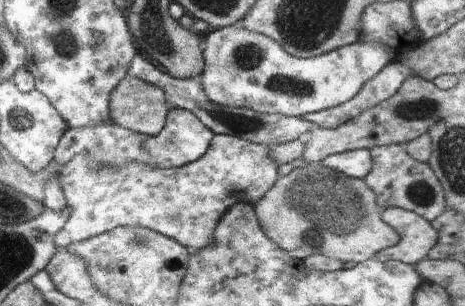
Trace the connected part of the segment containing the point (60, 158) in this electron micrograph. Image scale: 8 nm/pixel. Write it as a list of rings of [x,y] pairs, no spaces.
[[[172,107],[167,114],[163,130],[155,136],[133,132],[114,123],[99,124],[91,128],[68,128],[55,147],[54,161],[60,169],[69,164],[73,156],[83,154],[91,162],[109,166],[123,166],[135,160],[151,168],[177,168],[201,158],[209,148],[213,136],[214,132],[211,132],[193,112]]]

